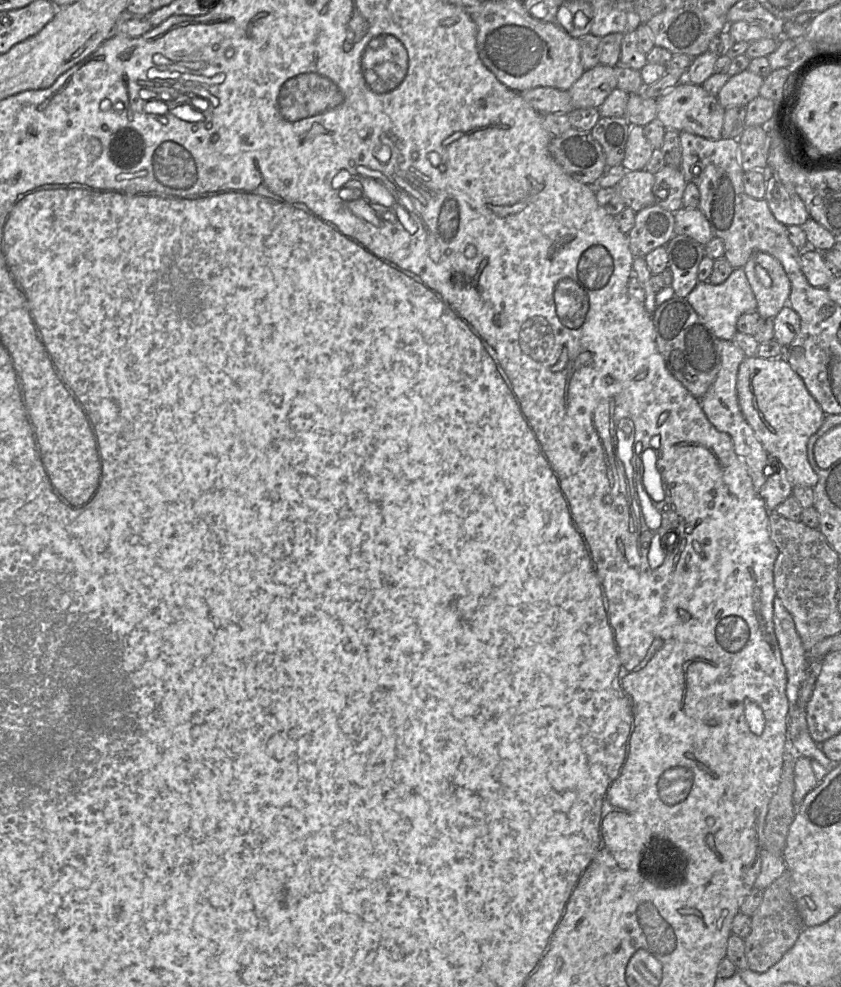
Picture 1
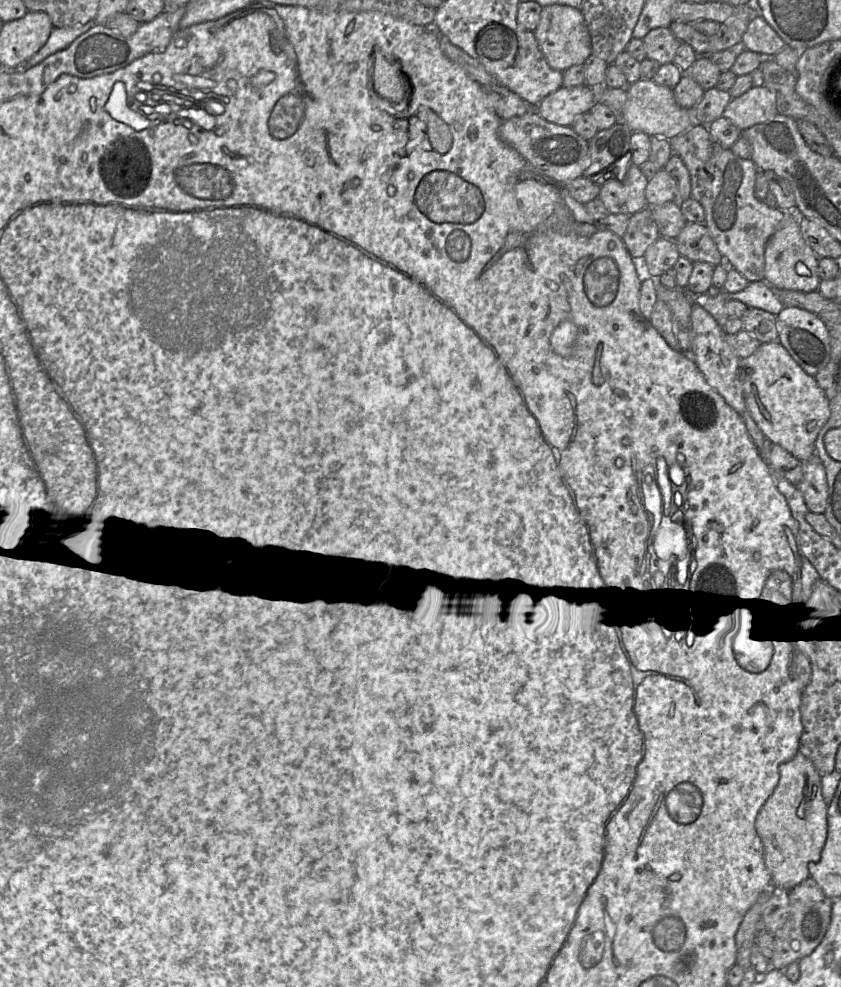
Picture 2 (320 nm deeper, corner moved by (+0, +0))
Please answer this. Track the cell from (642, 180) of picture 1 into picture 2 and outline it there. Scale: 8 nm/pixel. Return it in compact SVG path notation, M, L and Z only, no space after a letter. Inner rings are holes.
M630 164L624 176L617 170L600 186L601 199L609 213L629 216L648 206L645 190L649 179L638 166Z

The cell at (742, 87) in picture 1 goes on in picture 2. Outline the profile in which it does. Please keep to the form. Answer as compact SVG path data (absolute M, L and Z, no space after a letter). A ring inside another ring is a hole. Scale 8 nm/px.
M753 86L732 98L723 112L723 116L741 131L771 121L777 114L776 95L765 86Z

